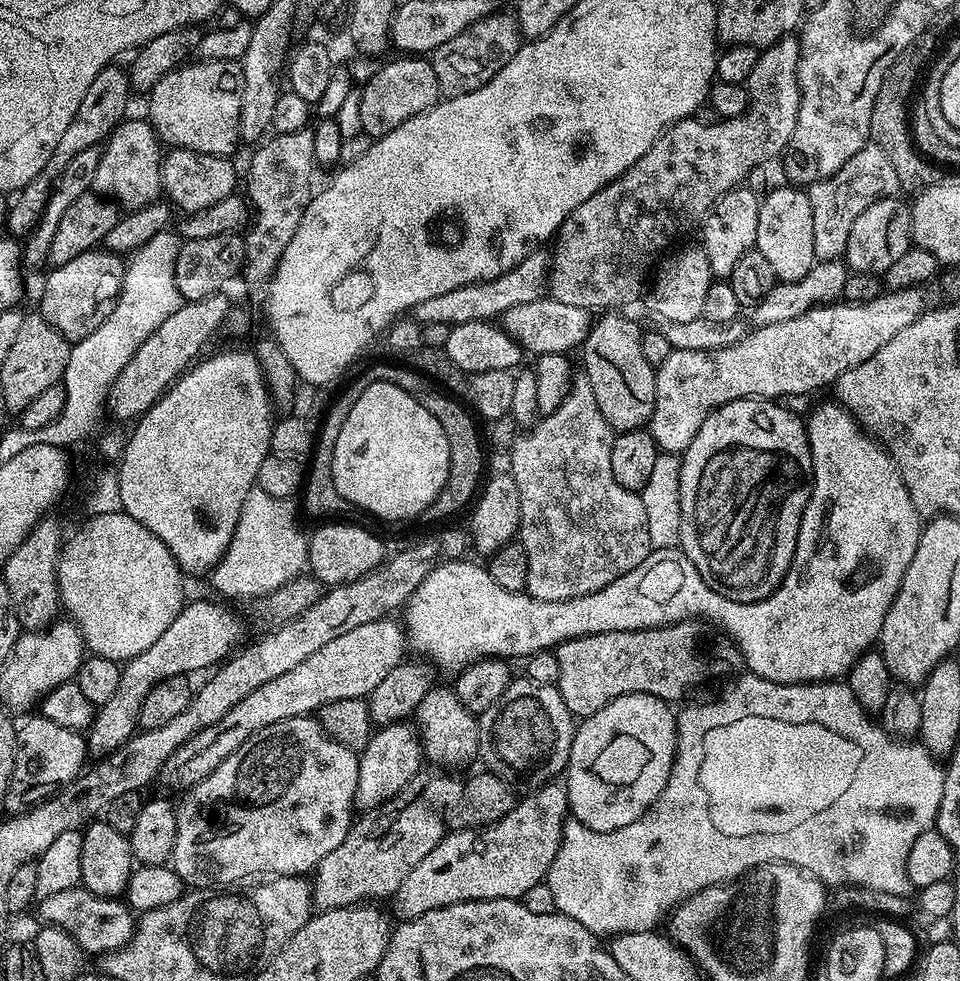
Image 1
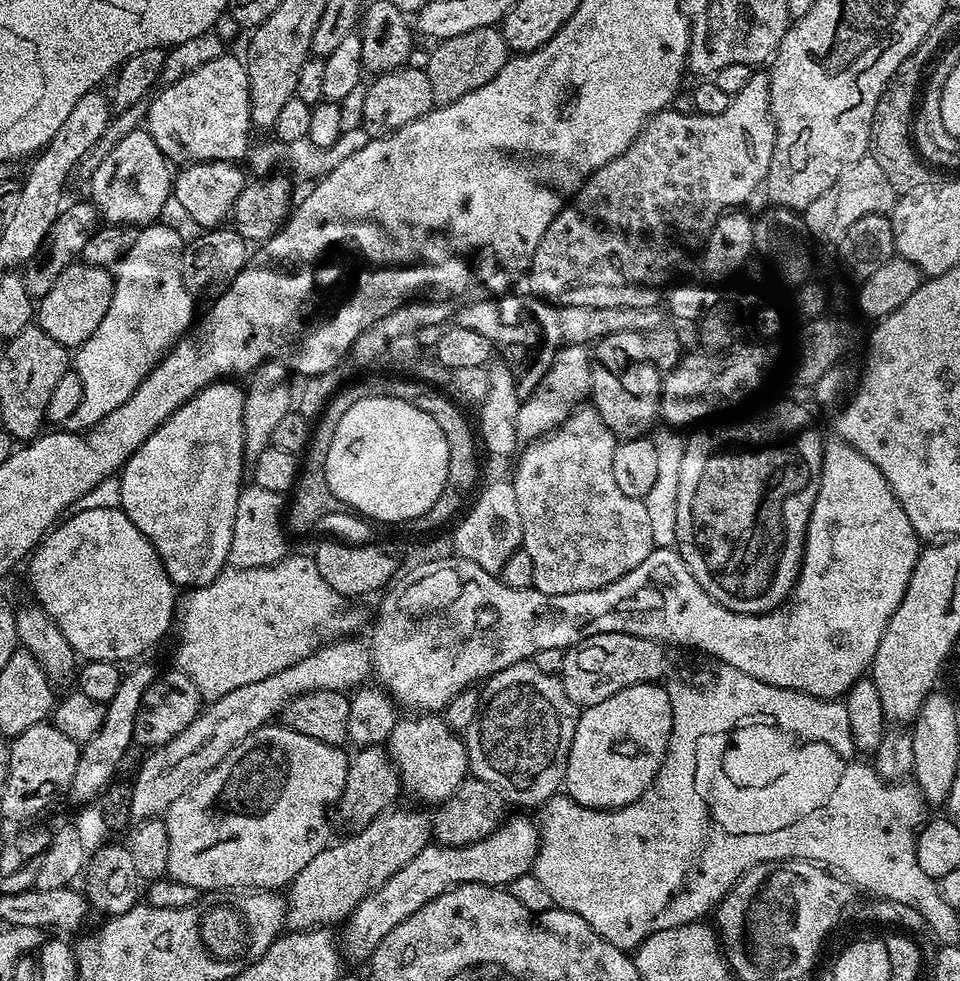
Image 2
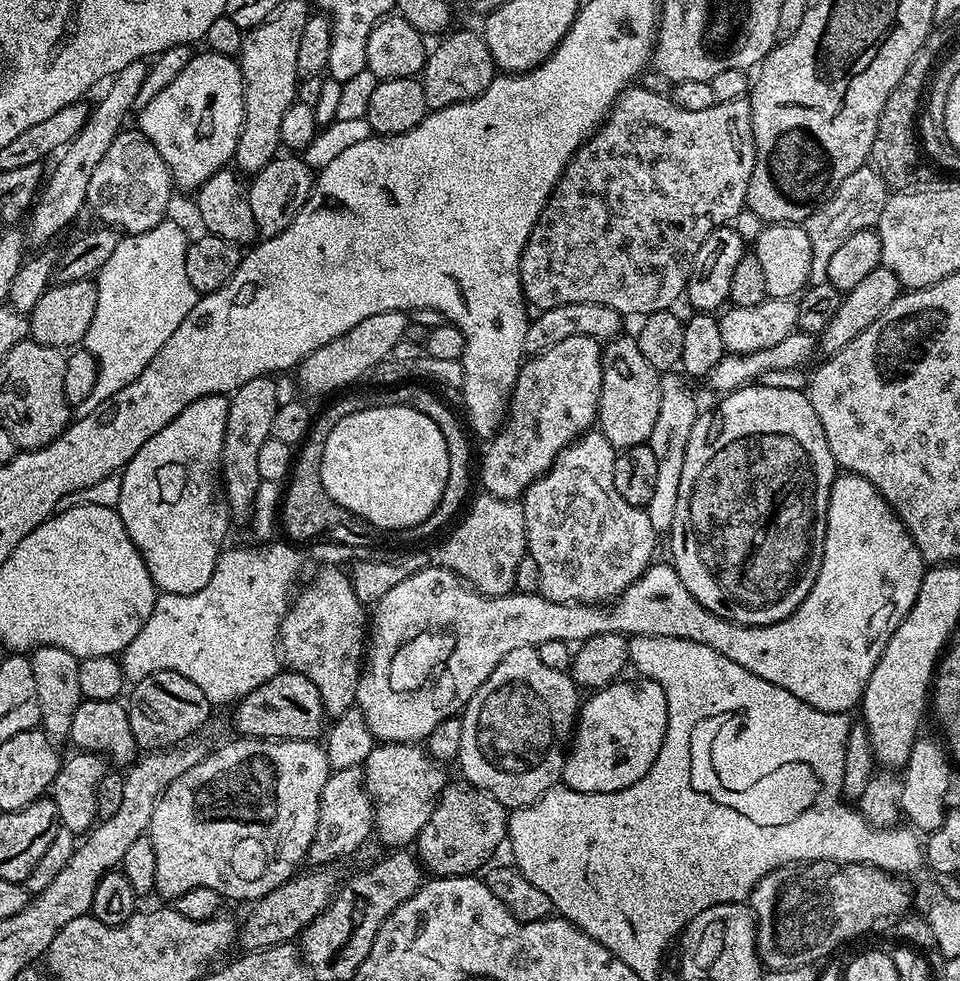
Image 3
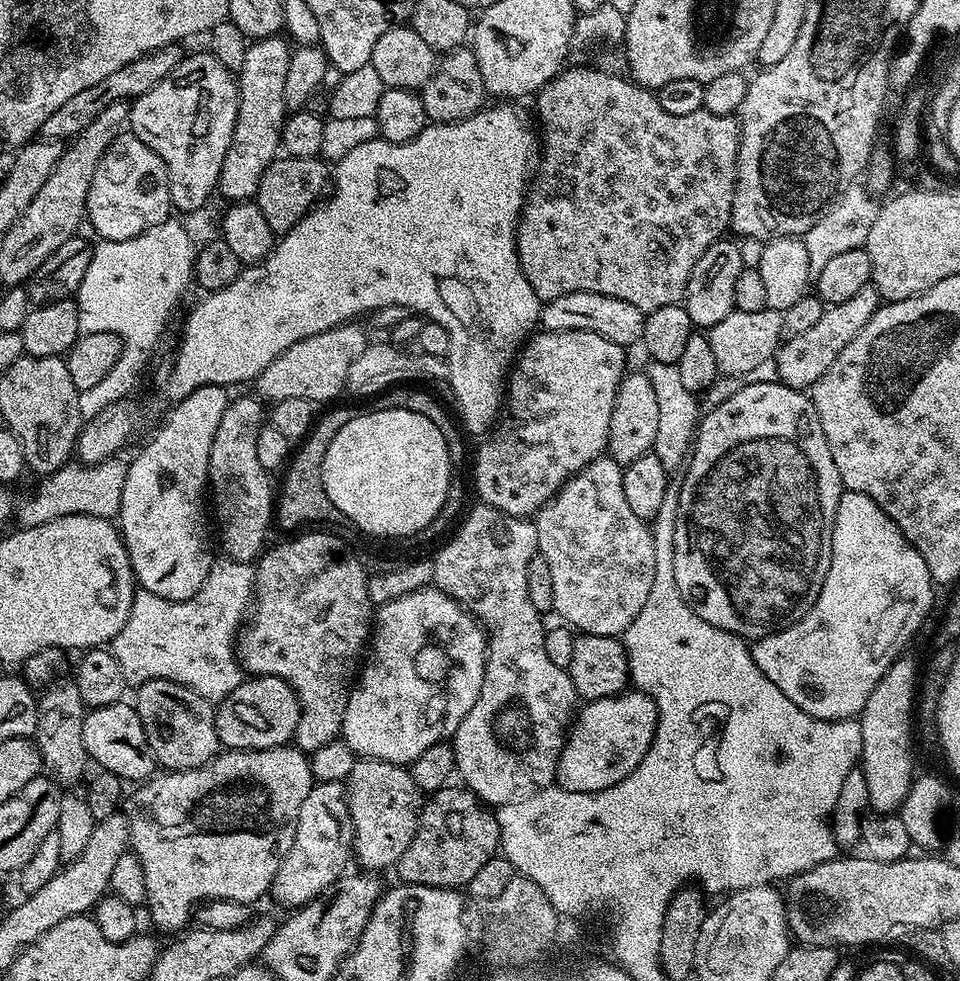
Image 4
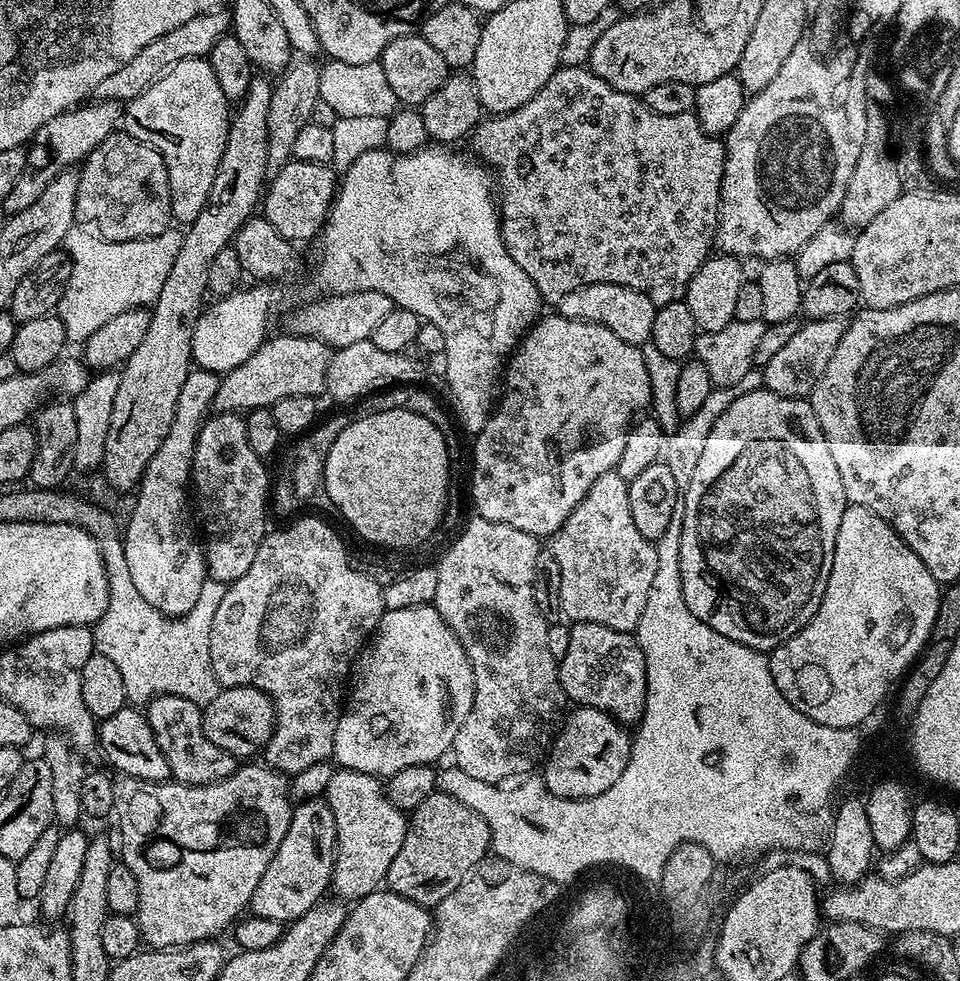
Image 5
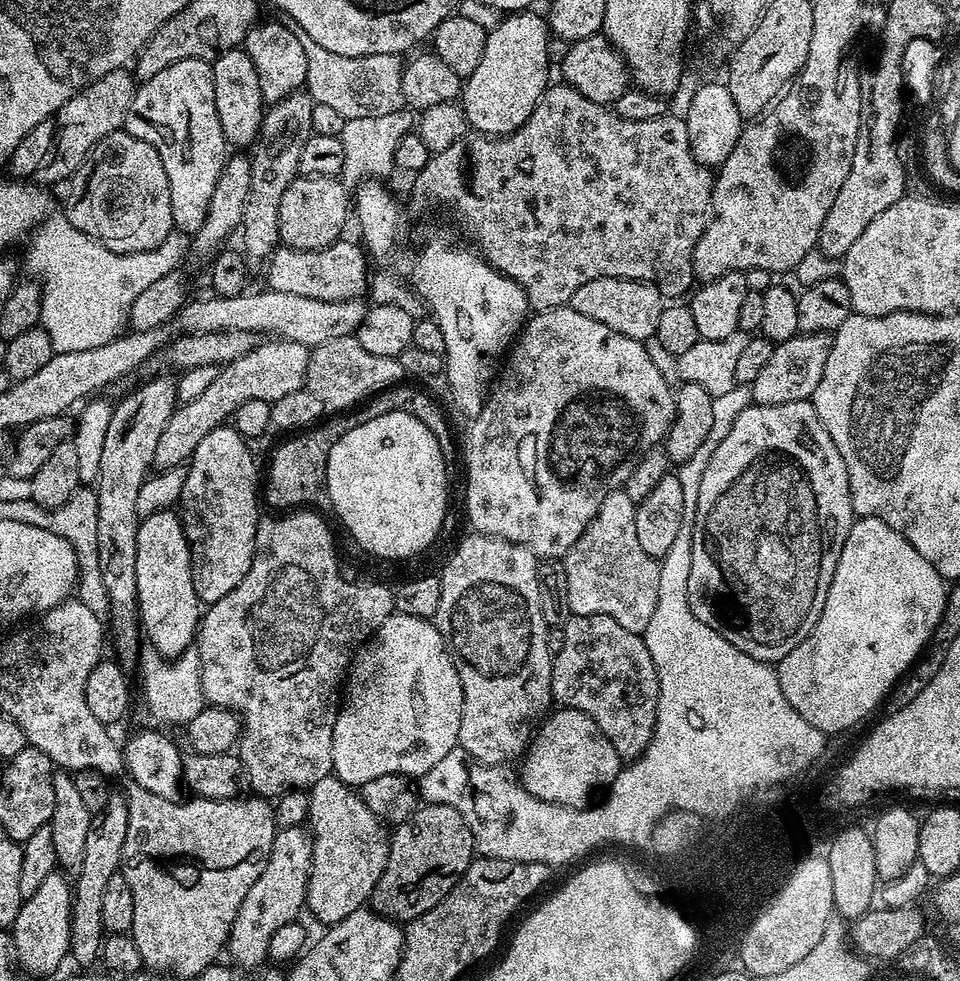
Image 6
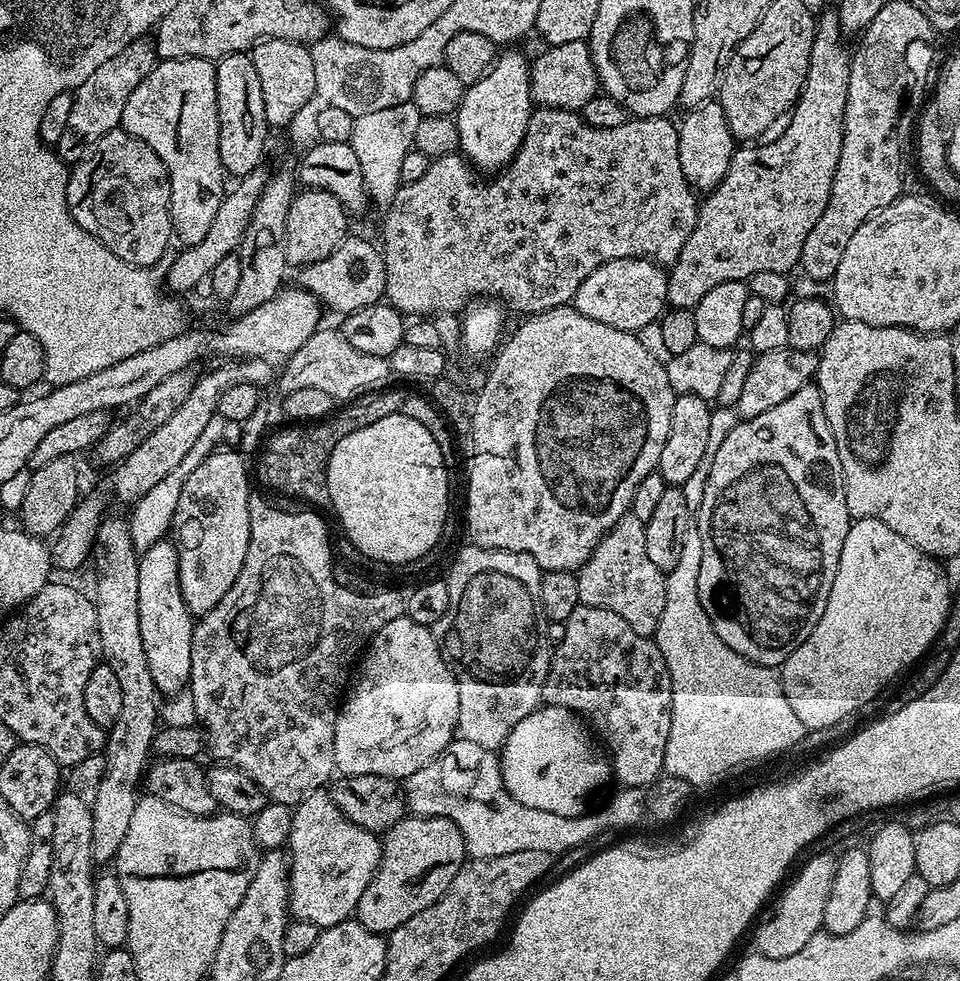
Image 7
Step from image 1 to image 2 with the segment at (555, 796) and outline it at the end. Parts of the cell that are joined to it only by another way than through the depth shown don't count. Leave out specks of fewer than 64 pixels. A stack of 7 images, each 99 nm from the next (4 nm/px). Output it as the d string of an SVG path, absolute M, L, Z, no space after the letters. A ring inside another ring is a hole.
M520 815L524 816L516 816L513 820L511 818L505 819L496 831L473 844L467 844L461 848L445 848L435 842L430 842L425 848L418 850L418 854L414 854L414 858L410 858L410 862L406 862L406 866L402 866L402 870L398 870L398 874L394 874L382 887L371 892L350 913L348 919L343 921L344 933L339 933L338 936L338 947L343 959L347 963L349 960L352 964L362 963L361 965L371 961L374 950L380 945L382 938L386 938L386 934L390 934L390 930L394 930L394 926L398 926L398 922L410 918L410 914L422 910L422 906L426 906L426 902L430 902L446 890L457 888L460 884L510 886L518 877L529 875L532 870L532 863L536 860L536 855L540 849L540 826L533 817L532 820L528 817L531 815Z

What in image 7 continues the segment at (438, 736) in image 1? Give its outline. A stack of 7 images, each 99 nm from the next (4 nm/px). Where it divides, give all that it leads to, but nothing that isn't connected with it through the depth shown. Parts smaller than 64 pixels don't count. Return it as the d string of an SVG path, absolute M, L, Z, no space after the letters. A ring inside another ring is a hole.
M327 791L311 792L304 801L295 805L290 838L286 845L290 853L288 907L291 915L298 920L314 922L314 926L322 930L349 919L355 913L358 898L362 898L362 890L370 886L378 870L381 843L377 833L347 820Z

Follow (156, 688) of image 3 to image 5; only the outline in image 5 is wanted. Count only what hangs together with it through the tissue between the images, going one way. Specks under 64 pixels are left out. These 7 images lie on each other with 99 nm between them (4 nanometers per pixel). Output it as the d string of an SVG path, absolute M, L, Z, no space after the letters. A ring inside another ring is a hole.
M162 694L148 701L146 705L148 725L158 742L158 750L166 754L166 766L172 771L171 779L177 784L202 786L213 784L222 778L230 778L238 767L238 757L214 746L202 730L204 713L201 705L190 702L178 694Z

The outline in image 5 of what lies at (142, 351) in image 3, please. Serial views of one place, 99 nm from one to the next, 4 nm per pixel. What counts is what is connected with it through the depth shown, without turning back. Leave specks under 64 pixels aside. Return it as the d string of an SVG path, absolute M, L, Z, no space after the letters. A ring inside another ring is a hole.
M74 225L62 245L72 262L72 268L58 309L69 341L88 340L90 334L114 318L114 314L155 304L162 290L162 282L166 282L166 274L170 274L170 266L174 266L174 258L178 258L183 241L184 232L172 226L160 236L114 243L102 239L87 227Z

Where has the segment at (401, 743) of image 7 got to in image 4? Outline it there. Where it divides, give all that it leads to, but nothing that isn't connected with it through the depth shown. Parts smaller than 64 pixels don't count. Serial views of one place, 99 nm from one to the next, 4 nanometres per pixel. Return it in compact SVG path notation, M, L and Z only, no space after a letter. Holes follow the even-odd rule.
M435 586L419 588L417 592L411 592L402 598L384 600L375 609L374 631L371 633L370 647L367 649L366 659L359 669L358 679L354 684L354 691L348 698L342 729L344 743L350 746L350 750L355 752L357 757L365 760L385 760L391 764L411 765L412 761L420 757L430 746L445 743L449 738L455 736L462 718L466 718L466 714L470 714L470 706L474 706L474 702L478 702L478 694L482 690L484 663L486 662L487 653L488 637L481 621L469 614L457 600L452 600L445 592L441 592L439 588Z

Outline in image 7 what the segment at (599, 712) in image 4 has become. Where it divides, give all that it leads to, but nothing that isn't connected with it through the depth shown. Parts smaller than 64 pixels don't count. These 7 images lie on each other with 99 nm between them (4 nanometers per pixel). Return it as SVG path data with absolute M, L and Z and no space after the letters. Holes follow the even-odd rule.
M550 704L526 714L526 718L522 718L522 722L510 730L503 748L498 752L502 782L510 798L522 806L530 806L530 810L546 810L559 816L585 815L590 808L588 799L610 780L609 757L605 749L599 743L592 744L592 740L594 736L589 725L568 708Z

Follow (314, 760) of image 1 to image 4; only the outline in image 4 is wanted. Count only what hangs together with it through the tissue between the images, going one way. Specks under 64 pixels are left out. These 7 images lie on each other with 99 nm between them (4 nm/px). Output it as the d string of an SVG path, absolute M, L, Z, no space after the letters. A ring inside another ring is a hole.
M295 746L283 748L267 748L266 750L224 750L215 756L206 766L198 766L194 770L181 772L165 771L156 774L147 782L131 789L130 795L123 801L122 812L128 818L128 843L130 850L142 862L142 870L146 873L146 894L148 902L146 911L152 915L152 920L160 928L168 932L179 933L187 920L193 919L197 907L205 900L233 900L243 904L252 904L260 895L267 893L274 882L274 874L278 874L278 866L284 855L294 842L294 834L298 830L298 812L302 810L302 798L310 794L313 786L312 762L305 753Z

